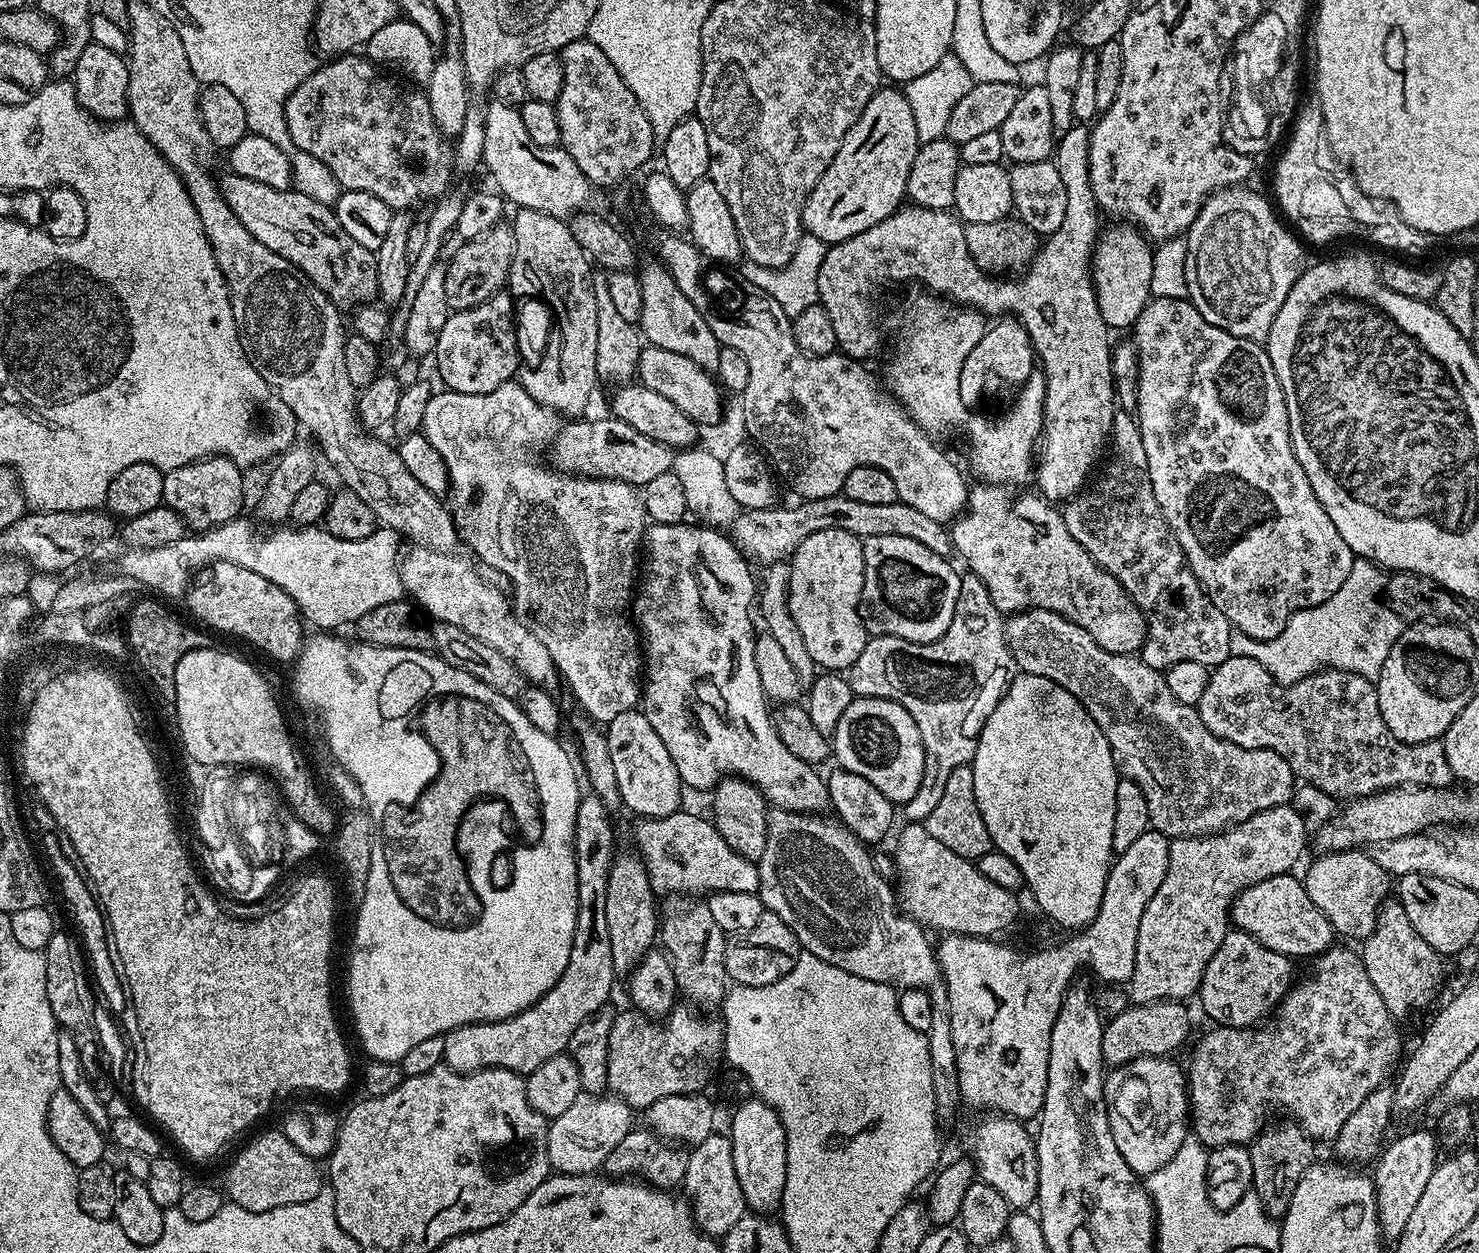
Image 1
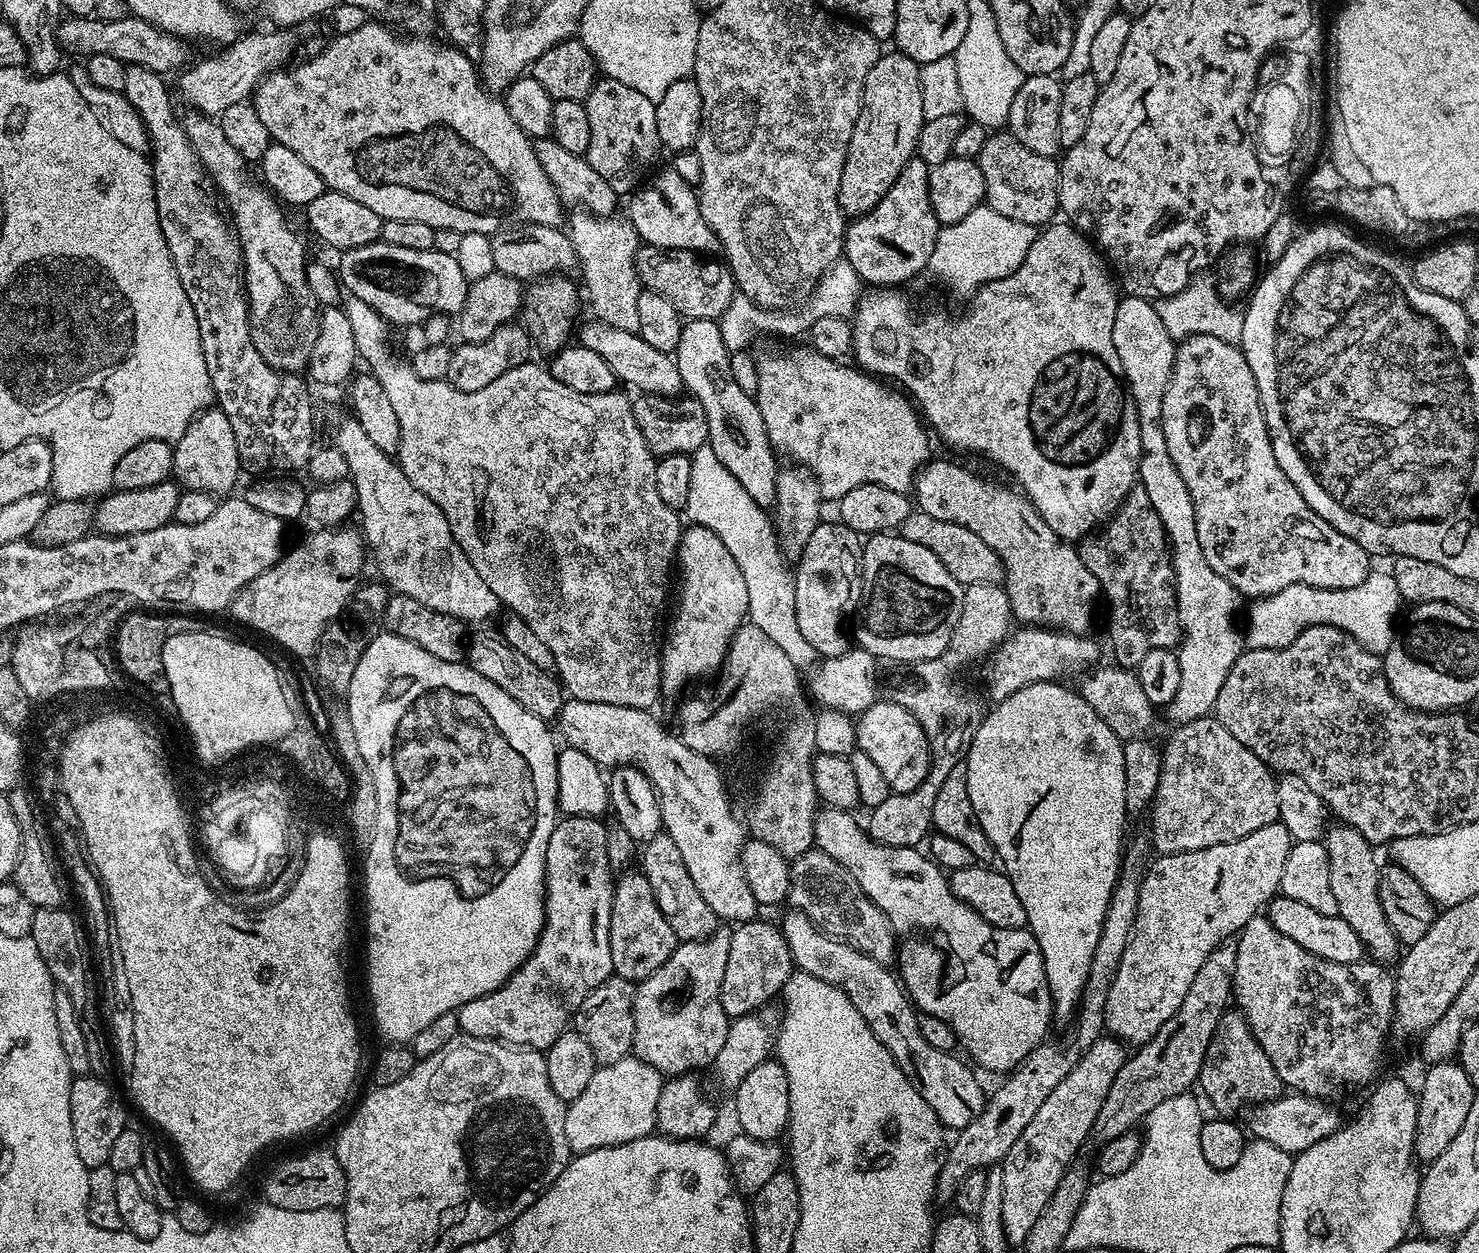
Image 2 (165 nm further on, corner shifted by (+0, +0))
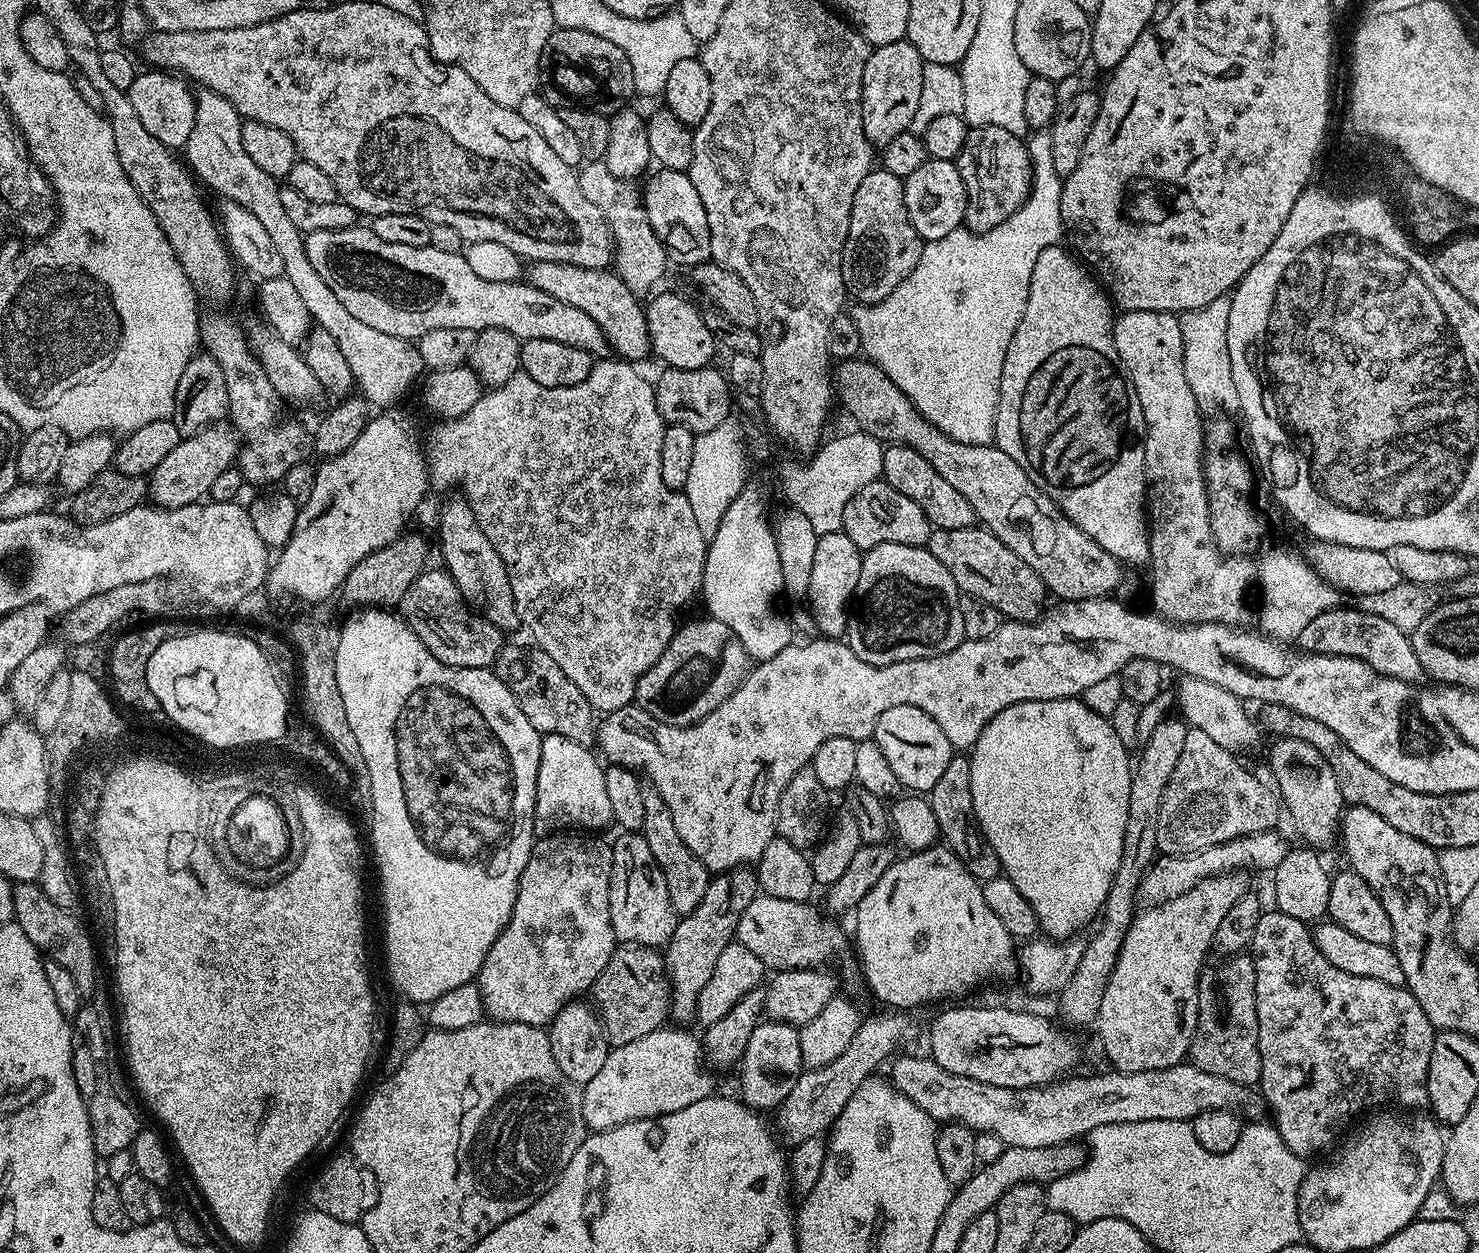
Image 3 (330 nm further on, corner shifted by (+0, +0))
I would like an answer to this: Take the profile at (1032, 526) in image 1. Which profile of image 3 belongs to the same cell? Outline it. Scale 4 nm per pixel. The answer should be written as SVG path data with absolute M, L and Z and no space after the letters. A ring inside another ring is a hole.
M901 444L887 445L884 448L882 470L883 480L894 486L898 494L906 494L906 498L922 506L922 514L926 514L933 528L958 530L973 527L977 523L970 502L966 502L966 498L962 498L962 494L958 494L958 490L954 490L954 486L950 486L950 482L946 482L946 478L942 478L942 474L938 474L938 470L934 470L934 466L930 466L922 454L918 454L918 450L910 450L910 446Z

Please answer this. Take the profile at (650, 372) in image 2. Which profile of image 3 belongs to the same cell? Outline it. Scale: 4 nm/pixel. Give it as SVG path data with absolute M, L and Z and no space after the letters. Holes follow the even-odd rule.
M357 226L355 228L347 228L346 230L309 232L304 236L304 249L306 250L306 258L310 258L310 266L314 266L314 270L318 270L318 275L322 278L322 282L326 282L326 286L330 286L330 290L334 290L338 302L342 302L342 306L346 306L346 310L350 310L350 314L354 314L354 318L366 322L366 326L370 326L374 330L382 330L382 334L394 334L394 338L416 342L420 337L429 334L432 330L472 330L478 333L484 332L488 328L497 328L498 330L510 330L510 334L514 334L521 342L533 340L534 338L546 338L546 342L563 342L566 346L578 346L578 350L586 350L593 358L604 358L609 355L608 339L602 334L602 330L594 322L594 318L590 318L590 314L585 314L583 310L578 310L578 306L570 306L570 302L558 302L554 298L550 298L550 294L538 290L527 282L519 282L518 280L486 281L481 275L474 274L466 256L460 252L446 254L446 250L434 250L429 247L394 246L394 242L382 242L382 238L378 238L378 234L374 234L371 227L368 226L364 226L364 228L363 226Z

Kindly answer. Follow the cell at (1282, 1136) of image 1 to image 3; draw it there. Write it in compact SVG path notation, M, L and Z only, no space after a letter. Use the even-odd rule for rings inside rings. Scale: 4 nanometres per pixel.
M1228 954L1217 964L1209 963L1198 982L1198 1022L1192 1039L1190 1060L1206 1070L1249 1086L1259 1085L1262 1058L1258 1050L1256 971L1251 955Z

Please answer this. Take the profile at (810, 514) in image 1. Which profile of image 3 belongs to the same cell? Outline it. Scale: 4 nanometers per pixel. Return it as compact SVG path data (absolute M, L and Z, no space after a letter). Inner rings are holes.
M983 526L970 528L933 528L926 545L928 552L950 570L950 578L960 587L961 593L973 596L1000 612L1005 621L1017 620L1030 624L1040 619L1045 611L1046 589L1042 578L1014 554L993 532Z

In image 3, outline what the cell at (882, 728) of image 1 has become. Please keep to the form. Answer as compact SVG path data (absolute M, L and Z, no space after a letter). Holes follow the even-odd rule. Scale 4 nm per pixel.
M893 706L886 710L886 714L878 718L874 739L882 754L886 754L890 770L898 774L900 785L916 794L931 793L934 782L942 778L954 755L950 738L946 738L942 726L938 726L926 710L918 710L918 706Z

